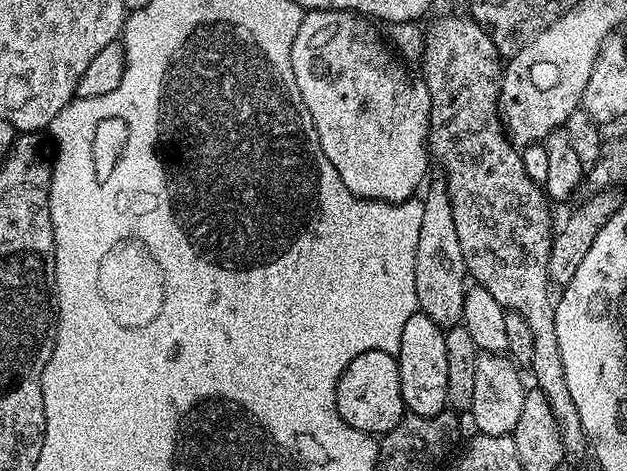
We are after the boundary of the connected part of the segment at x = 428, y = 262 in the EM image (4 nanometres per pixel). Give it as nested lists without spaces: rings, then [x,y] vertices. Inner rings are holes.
[[[444,182],[430,189],[421,199],[423,225],[419,225],[419,245],[415,253],[415,293],[417,306],[436,323],[453,325],[462,318],[467,272],[463,261],[463,249],[459,245],[459,233],[455,233],[455,217],[451,213],[449,193]]]

